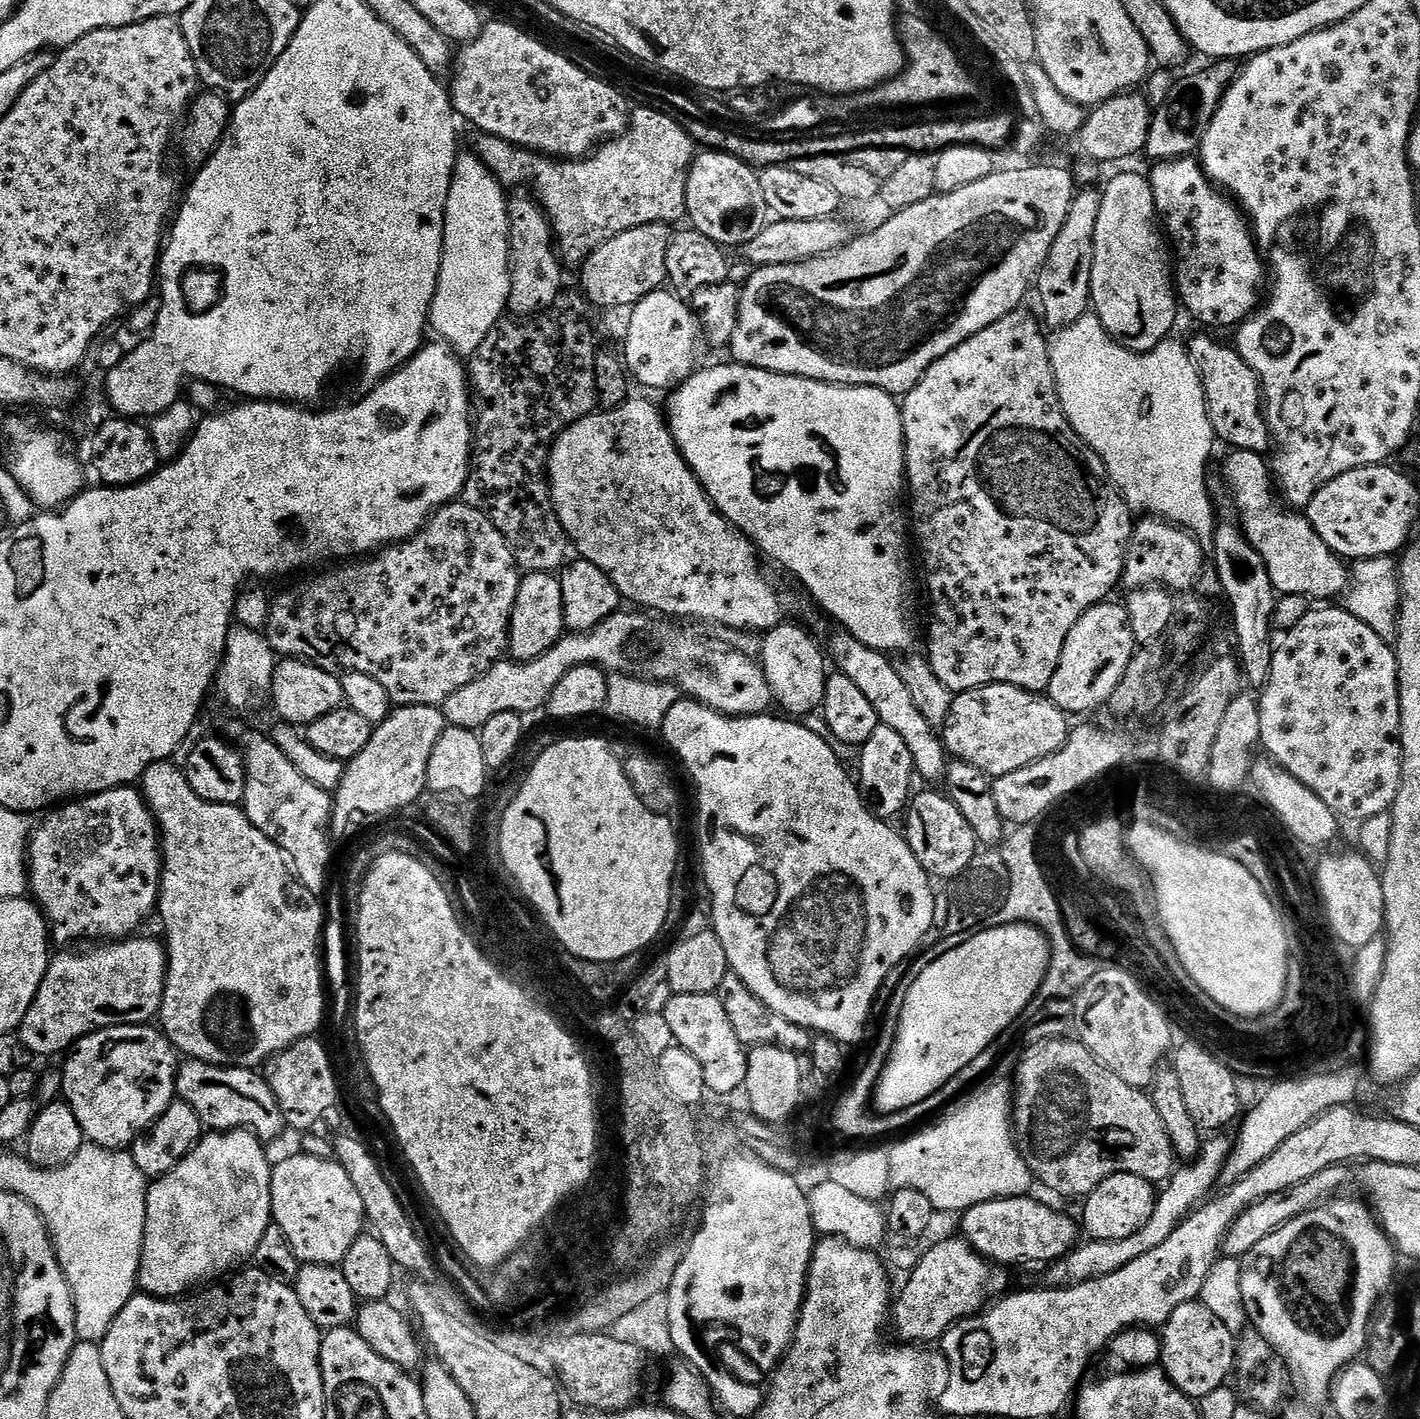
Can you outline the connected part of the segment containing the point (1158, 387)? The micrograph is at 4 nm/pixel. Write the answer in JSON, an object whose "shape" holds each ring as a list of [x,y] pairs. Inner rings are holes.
{"shape":[[[1086,314],[1082,318],[1078,318],[1078,322],[1074,322],[1069,328],[1059,329],[1049,339],[1048,353],[1052,363],[1052,373],[1056,379],[1056,397],[1060,400],[1060,409],[1064,411],[1070,426],[1080,435],[1082,442],[1089,444],[1094,450],[1094,454],[1098,454],[1104,459],[1108,477],[1115,484],[1117,492],[1123,496],[1128,507],[1137,513],[1166,520],[1169,524],[1175,524],[1191,532],[1199,540],[1201,548],[1210,550],[1214,546],[1214,534],[1218,523],[1217,513],[1215,511],[1212,513],[1212,496],[1208,493],[1208,459],[1212,456],[1212,444],[1217,443],[1216,432],[1208,417],[1198,370],[1194,366],[1194,362],[1190,362],[1187,347],[1183,343],[1175,344],[1174,341],[1175,339],[1169,338],[1163,340],[1154,350],[1134,353],[1113,340],[1095,314]]]}

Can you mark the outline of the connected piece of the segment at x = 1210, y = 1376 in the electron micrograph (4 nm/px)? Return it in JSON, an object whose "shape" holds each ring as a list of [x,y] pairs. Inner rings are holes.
{"shape":[[[1199,1302],[1183,1304],[1178,1306],[1178,1310],[1174,1310],[1174,1314],[1170,1314],[1170,1318],[1162,1325],[1160,1364],[1170,1382],[1174,1382],[1174,1386],[1178,1386],[1182,1394],[1191,1396],[1193,1400],[1199,1402],[1203,1396],[1210,1394],[1210,1390],[1218,1390],[1229,1383],[1236,1366],[1237,1343],[1234,1333],[1226,1330],[1226,1326],[1222,1326],[1220,1319],[1210,1314],[1210,1310],[1206,1310],[1204,1304]]]}

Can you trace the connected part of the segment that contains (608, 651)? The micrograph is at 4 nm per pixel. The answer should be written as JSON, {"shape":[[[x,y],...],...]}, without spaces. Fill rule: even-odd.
{"shape":[[[640,610],[628,611],[632,612],[615,612],[589,632],[561,636],[557,644],[537,660],[522,664],[501,659],[489,672],[462,686],[462,690],[454,690],[454,694],[446,698],[442,706],[445,721],[451,727],[476,732],[490,722],[494,714],[539,713],[547,705],[554,686],[558,686],[570,670],[583,664],[594,664],[612,674],[634,676],[649,682],[671,682],[685,697],[697,700],[723,716],[762,716],[771,709],[768,707],[773,707],[772,691],[764,677],[764,669],[751,655],[735,647],[727,648],[716,640],[699,640],[694,633],[679,628],[684,627],[679,623]]]}

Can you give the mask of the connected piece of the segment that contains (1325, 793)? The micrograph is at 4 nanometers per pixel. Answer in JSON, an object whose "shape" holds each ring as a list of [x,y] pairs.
{"shape":[[[1316,606],[1292,629],[1285,631],[1279,637],[1272,654],[1269,680],[1263,691],[1259,693],[1258,703],[1261,714],[1261,738],[1259,747],[1265,748],[1267,755],[1279,768],[1285,768],[1302,786],[1314,790],[1326,806],[1341,821],[1353,820],[1359,822],[1366,818],[1374,818],[1374,814],[1389,811],[1398,798],[1398,790],[1402,782],[1402,746],[1400,745],[1400,683],[1398,682],[1398,662],[1393,645],[1383,640],[1366,622],[1354,618],[1343,606]]]}

